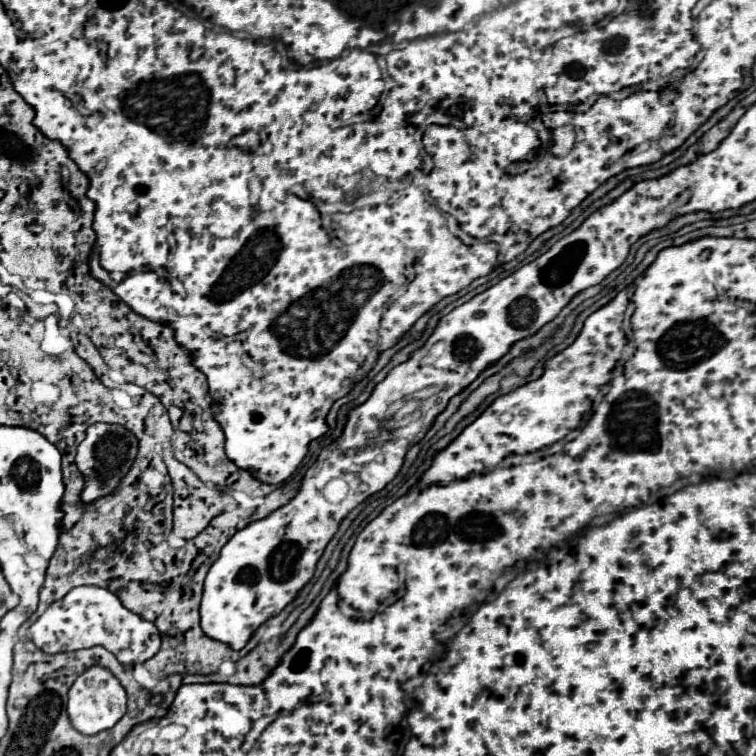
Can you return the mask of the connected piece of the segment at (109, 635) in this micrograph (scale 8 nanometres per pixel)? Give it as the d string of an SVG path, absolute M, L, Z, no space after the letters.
M96 586L75 587L61 600L53 602L45 610L45 614L31 624L29 636L31 632L33 644L43 652L57 654L79 648L103 646L111 648L119 662L129 668L153 658L161 646L161 636L153 622L147 622L137 614L129 612L113 592Z

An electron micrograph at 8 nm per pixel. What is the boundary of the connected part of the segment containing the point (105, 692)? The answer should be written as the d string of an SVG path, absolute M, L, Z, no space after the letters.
M91 668L89 672L81 674L69 690L69 706L67 714L75 730L85 736L93 736L97 732L113 728L121 716L127 712L127 696L119 680L105 668Z

